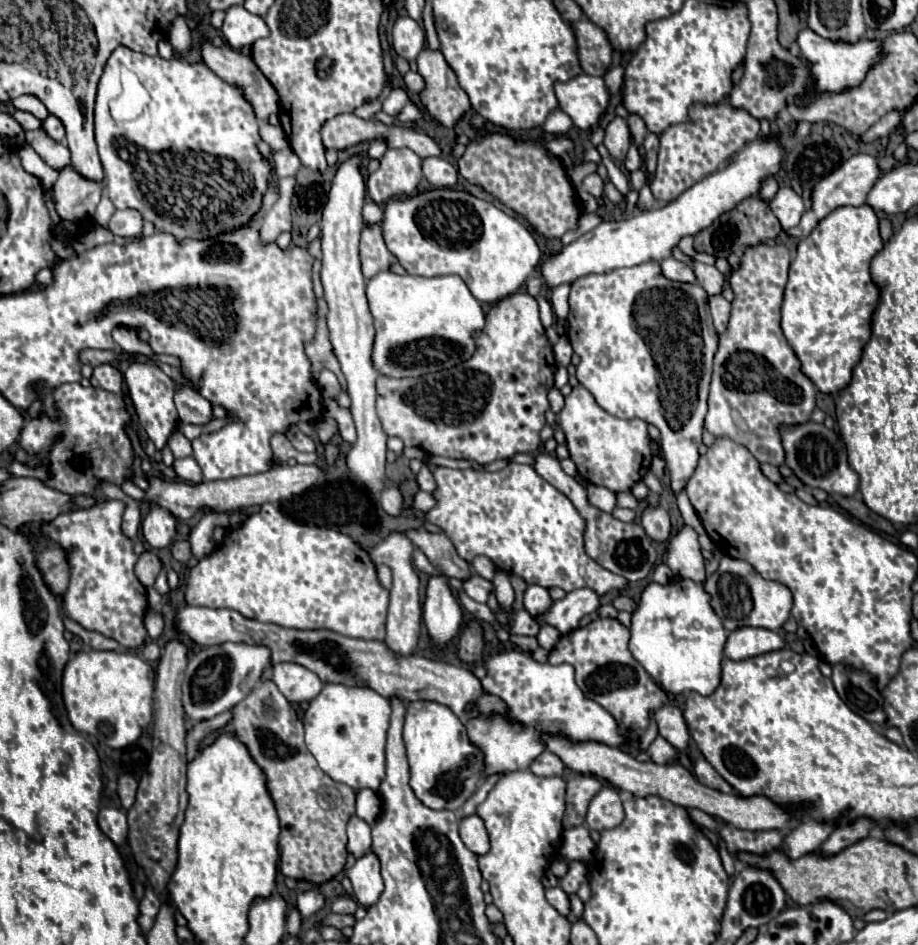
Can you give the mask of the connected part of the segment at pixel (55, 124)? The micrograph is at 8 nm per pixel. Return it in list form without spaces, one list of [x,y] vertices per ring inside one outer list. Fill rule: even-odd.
[[[52,114],[43,122],[43,128],[55,141],[62,142],[65,139],[66,133],[62,122]]]

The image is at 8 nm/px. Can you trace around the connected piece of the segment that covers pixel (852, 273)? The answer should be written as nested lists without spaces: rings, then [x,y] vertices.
[[[869,204],[857,208],[841,206],[833,210],[807,238],[799,240],[797,256],[789,268],[789,282],[781,308],[781,328],[803,364],[803,372],[821,392],[835,394],[851,382],[853,366],[861,360],[863,346],[871,338],[871,316],[879,304],[879,286],[871,280],[869,264],[881,250],[883,240],[879,236],[879,218]]]

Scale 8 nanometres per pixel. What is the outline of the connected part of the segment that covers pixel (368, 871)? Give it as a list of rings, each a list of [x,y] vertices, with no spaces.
[[[367,852],[363,858],[355,862],[353,868],[349,868],[343,874],[349,876],[349,880],[353,882],[355,898],[361,906],[369,908],[379,900],[383,892],[383,878],[381,878],[379,860],[373,852]]]

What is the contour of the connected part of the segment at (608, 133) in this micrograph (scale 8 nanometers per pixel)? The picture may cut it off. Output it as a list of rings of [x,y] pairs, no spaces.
[[[615,116],[609,126],[605,128],[605,140],[603,140],[605,148],[609,150],[609,154],[623,162],[625,160],[625,154],[631,146],[631,132],[629,132],[629,126],[627,126],[627,120],[621,118],[621,116]]]

